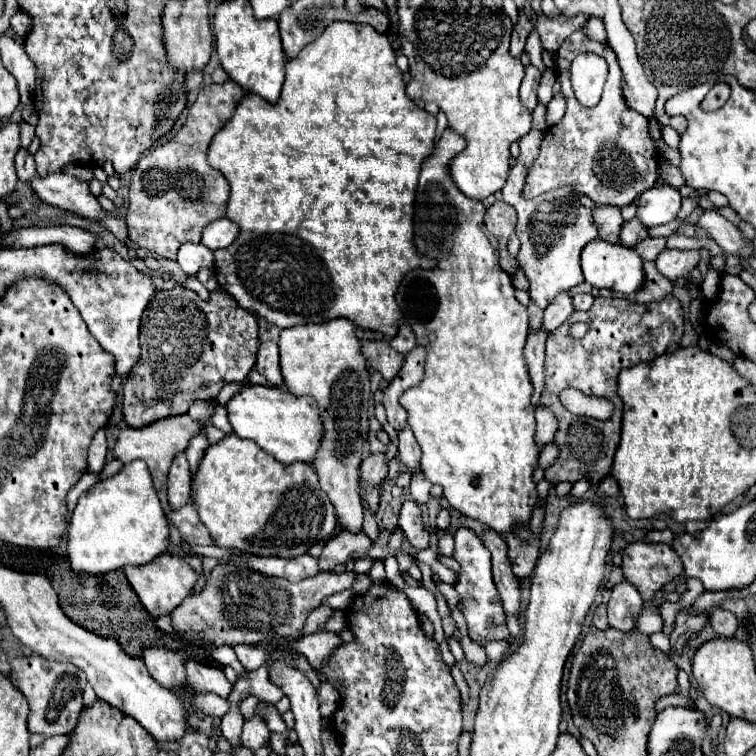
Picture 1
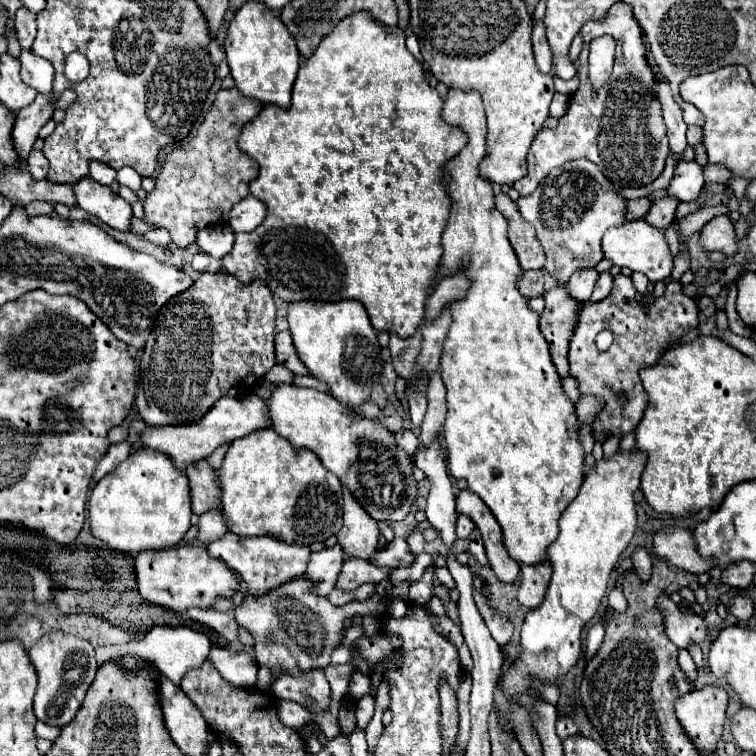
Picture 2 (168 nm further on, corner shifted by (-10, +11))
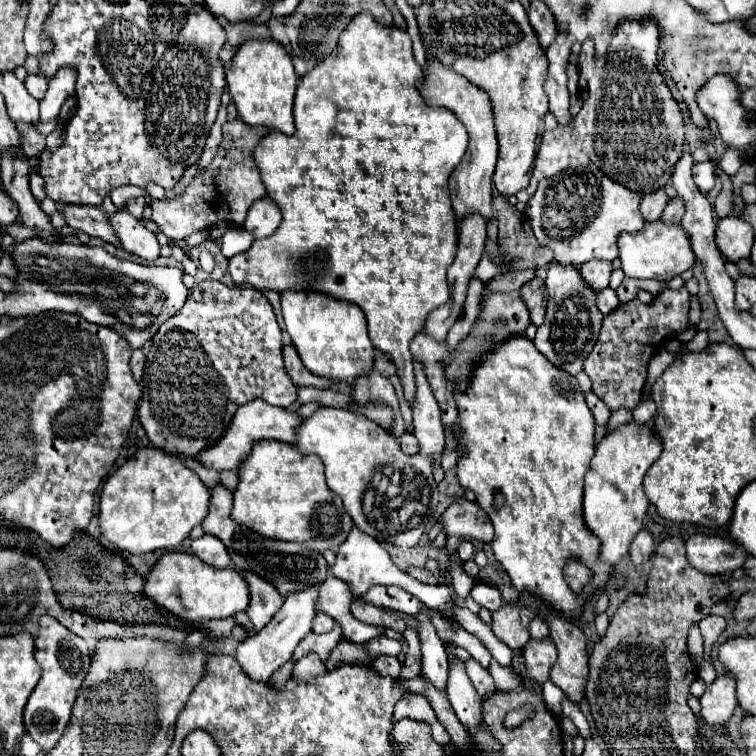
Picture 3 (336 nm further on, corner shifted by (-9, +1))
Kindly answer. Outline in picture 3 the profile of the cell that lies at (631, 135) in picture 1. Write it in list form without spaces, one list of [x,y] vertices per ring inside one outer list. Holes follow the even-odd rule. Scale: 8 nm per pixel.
[[[622,19],[602,57],[596,57],[592,41],[582,43],[578,63],[582,109],[572,121],[574,129],[556,127],[544,133],[530,185],[516,195],[518,201],[528,203],[540,179],[586,163],[598,165],[612,181],[642,195],[658,191],[670,181],[674,163],[684,151],[686,123],[680,105],[658,71],[658,45],[658,23],[652,19]]]

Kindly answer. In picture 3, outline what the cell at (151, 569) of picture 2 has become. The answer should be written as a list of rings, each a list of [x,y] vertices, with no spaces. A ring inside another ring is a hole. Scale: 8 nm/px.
[[[166,553],[150,571],[144,585],[144,595],[188,621],[226,619],[246,611],[250,603],[248,583],[244,575],[232,567],[216,569],[190,553]]]

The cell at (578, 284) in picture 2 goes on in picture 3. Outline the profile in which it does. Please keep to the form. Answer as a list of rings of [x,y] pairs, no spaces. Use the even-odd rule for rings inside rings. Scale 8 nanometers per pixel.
[[[592,259],[590,263],[584,263],[580,267],[582,271],[582,277],[588,281],[588,285],[596,291],[602,291],[608,287],[610,283],[610,275],[614,271],[612,263],[610,261],[602,261],[602,259]]]

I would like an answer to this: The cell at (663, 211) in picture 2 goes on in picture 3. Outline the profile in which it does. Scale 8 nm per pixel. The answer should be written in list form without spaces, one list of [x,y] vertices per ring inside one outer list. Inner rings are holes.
[[[674,197],[674,199],[666,205],[664,215],[662,215],[662,221],[668,221],[668,223],[680,223],[680,219],[682,219],[684,211],[686,211],[686,207],[684,207],[682,199]]]

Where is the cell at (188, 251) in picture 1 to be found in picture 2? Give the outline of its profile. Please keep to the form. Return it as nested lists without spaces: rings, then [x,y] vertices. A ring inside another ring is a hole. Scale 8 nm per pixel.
[[[213,225],[213,227],[199,231],[195,243],[203,253],[207,253],[215,259],[223,259],[225,253],[231,251],[233,239],[235,239],[235,233],[231,233],[231,229],[227,225]]]

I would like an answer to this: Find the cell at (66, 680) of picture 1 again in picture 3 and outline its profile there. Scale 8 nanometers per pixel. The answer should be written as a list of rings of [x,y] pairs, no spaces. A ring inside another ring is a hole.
[[[44,615],[40,619],[36,637],[36,661],[42,667],[42,677],[24,707],[24,727],[26,733],[40,745],[42,753],[48,753],[58,743],[70,721],[76,693],[90,669],[90,649],[86,647],[86,641],[82,637],[68,631],[54,617]]]

